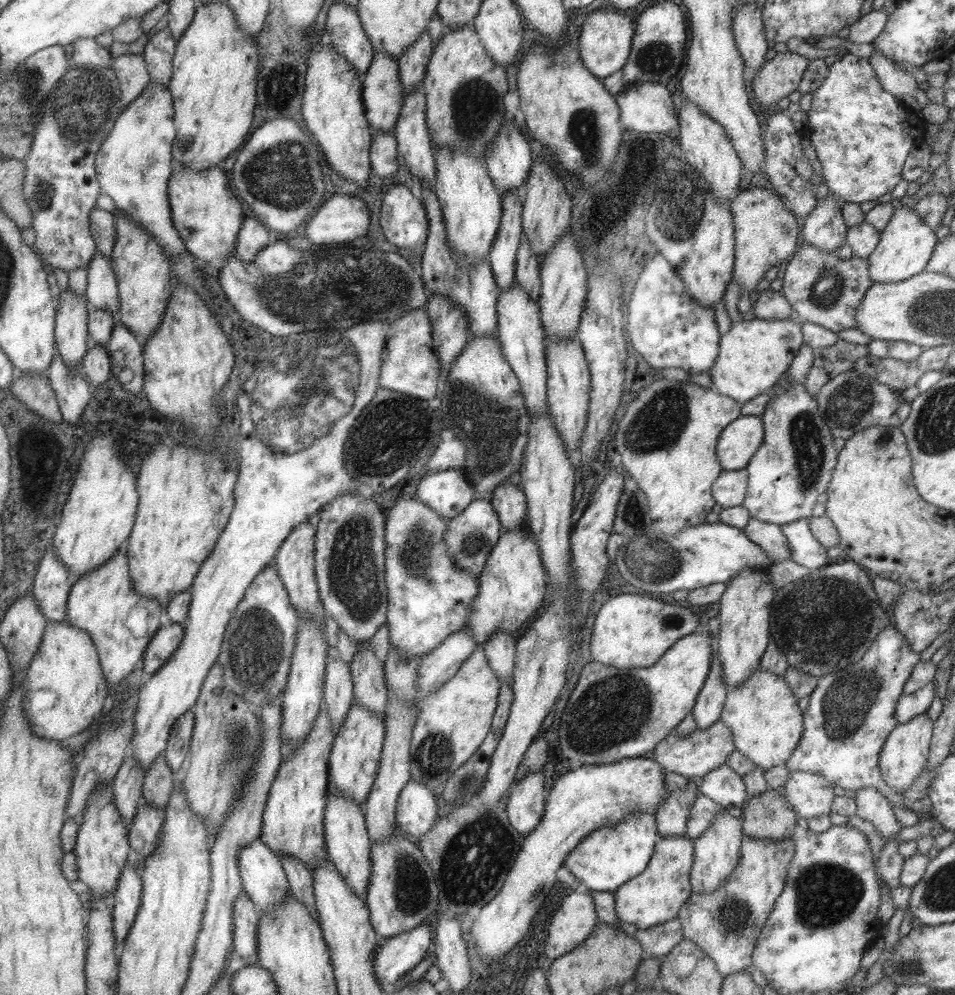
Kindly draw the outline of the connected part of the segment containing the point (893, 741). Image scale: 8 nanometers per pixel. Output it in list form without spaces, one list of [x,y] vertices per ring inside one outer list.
[[[922,713],[908,722],[898,723],[888,735],[881,750],[879,767],[883,779],[895,791],[902,793],[902,790],[909,788],[927,766],[934,723],[928,713]]]

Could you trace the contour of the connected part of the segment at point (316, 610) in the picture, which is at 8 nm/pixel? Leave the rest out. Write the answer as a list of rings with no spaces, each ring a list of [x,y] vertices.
[[[309,521],[301,522],[284,540],[273,565],[286,588],[294,608],[304,620],[310,620],[325,629],[326,610],[319,597],[315,574],[315,536],[317,529]]]

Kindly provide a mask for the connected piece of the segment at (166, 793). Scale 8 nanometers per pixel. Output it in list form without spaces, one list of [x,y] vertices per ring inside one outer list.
[[[163,755],[157,756],[147,768],[143,780],[143,801],[165,810],[170,795],[173,793],[173,770],[168,766]]]

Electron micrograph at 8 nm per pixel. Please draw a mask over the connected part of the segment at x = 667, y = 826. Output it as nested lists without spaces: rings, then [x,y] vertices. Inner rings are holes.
[[[690,778],[686,788],[669,792],[661,807],[654,814],[661,837],[685,836],[686,828],[688,828],[687,818],[697,794],[701,794],[699,778]]]

